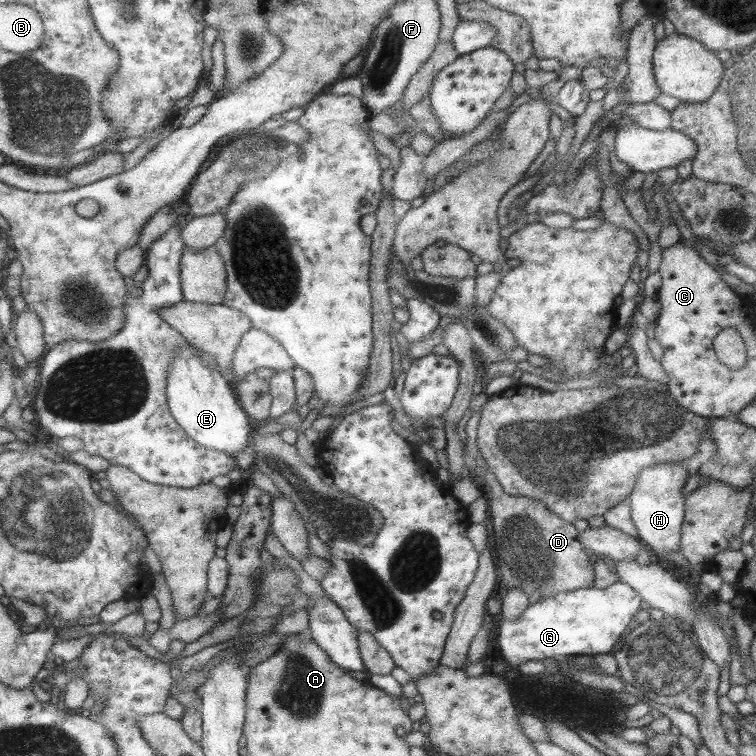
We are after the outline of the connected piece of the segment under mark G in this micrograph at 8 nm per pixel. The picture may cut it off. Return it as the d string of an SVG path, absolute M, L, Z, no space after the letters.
M620 581L604 589L592 586L540 598L515 619L502 617L496 652L513 667L542 658L611 653L633 615L640 610L641 601L640 595L631 586Z

